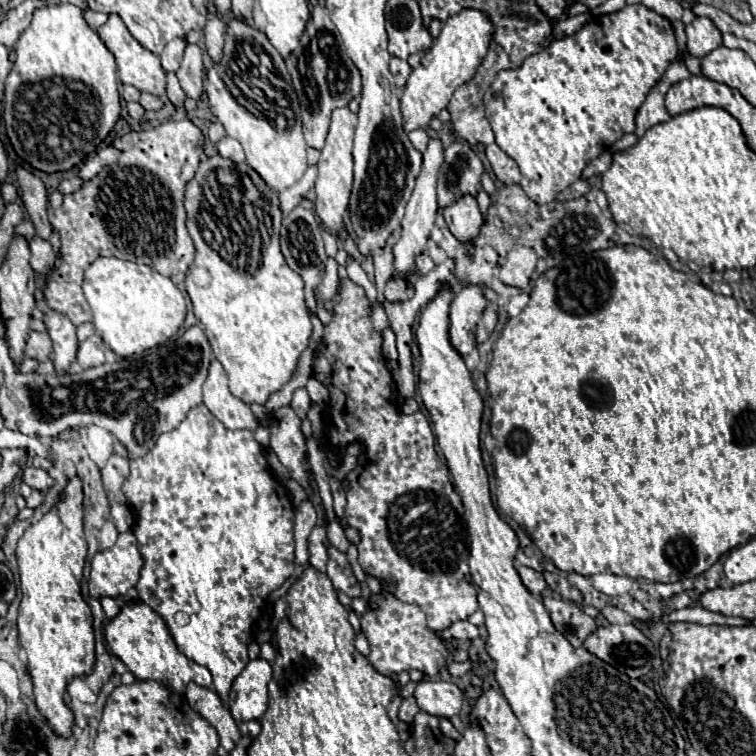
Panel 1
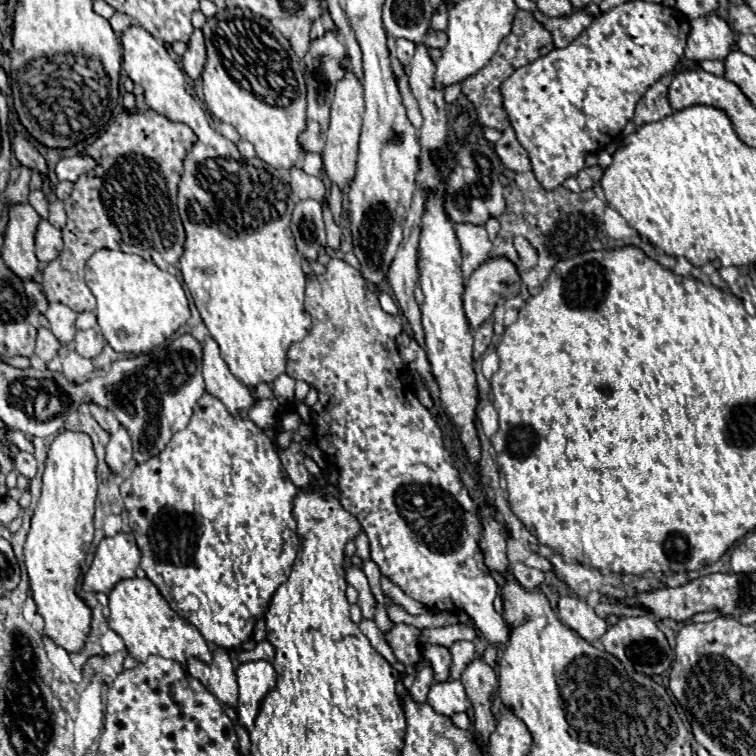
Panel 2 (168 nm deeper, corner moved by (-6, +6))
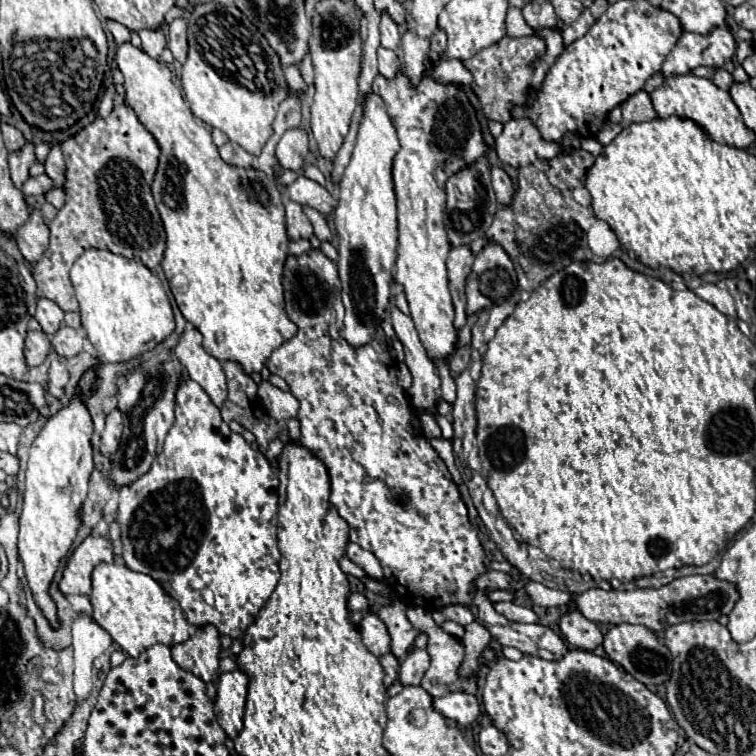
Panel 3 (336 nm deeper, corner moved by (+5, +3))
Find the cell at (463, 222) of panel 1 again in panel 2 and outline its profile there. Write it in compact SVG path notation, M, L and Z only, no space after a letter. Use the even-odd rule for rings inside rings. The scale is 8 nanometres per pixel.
M456 224L456 236L462 248L462 274L464 280L468 280L470 274L490 258L492 242L488 240L484 226L474 224Z

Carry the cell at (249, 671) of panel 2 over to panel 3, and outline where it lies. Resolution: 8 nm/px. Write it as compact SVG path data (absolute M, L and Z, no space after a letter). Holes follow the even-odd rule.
M241 669L219 675L217 699L213 703L214 711L217 722L231 739L235 739L243 727L247 687L249 687L249 677Z

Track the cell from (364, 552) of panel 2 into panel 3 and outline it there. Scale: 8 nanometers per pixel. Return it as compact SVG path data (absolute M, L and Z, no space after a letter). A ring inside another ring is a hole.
M349 543L349 545L347 545L347 557L349 557L355 565L359 565L371 579L375 579L375 581L379 581L379 583L385 581L385 579L383 579L381 565L379 565L379 561L377 561L377 557L375 557L373 553L361 551L361 547L357 547L355 543Z

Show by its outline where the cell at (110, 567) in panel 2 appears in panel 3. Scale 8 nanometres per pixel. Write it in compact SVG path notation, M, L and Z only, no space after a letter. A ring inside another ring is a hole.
M89 535L71 555L63 579L59 583L59 589L65 595L89 595L91 593L91 573L93 569L107 561L113 563L113 545L107 537L101 535Z

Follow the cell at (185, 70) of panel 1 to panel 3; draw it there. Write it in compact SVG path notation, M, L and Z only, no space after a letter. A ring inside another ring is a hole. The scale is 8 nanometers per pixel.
M175 19L169 25L169 49L179 63L187 59L187 23L185 19Z

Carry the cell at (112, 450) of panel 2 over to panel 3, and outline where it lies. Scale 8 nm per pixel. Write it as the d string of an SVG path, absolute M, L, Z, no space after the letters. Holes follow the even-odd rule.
M113 409L107 415L107 425L105 431L101 433L101 455L113 455L119 447L119 439L121 439L121 431L123 431L123 423L121 423L121 413L117 409Z

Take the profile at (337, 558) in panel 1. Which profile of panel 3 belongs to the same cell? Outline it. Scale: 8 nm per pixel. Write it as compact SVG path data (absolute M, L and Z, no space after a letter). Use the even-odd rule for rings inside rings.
M367 613L359 625L361 635L363 635L363 643L365 647L373 653L373 655L383 655L389 653L389 635L387 635L387 627L383 625L383 621L375 615L375 613Z

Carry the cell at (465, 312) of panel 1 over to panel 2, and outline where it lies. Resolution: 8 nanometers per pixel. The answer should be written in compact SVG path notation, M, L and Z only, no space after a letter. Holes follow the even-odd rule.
M496 256L490 262L480 264L466 280L464 292L464 312L472 328L478 328L486 318L490 318L498 298L514 298L520 294L522 280L516 266L504 258Z

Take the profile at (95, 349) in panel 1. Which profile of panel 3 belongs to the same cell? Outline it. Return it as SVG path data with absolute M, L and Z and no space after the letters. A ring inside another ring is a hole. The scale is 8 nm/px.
M65 325L51 337L51 345L61 357L79 355L83 351L83 341L85 339L83 339L83 335L79 335L77 329L71 329Z

